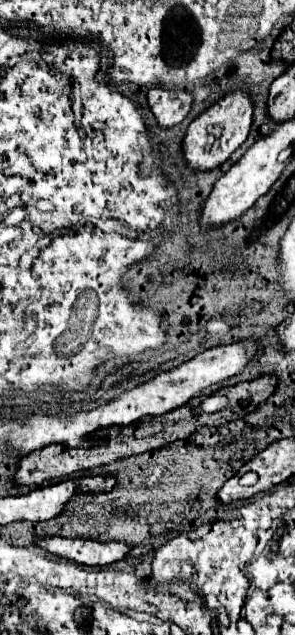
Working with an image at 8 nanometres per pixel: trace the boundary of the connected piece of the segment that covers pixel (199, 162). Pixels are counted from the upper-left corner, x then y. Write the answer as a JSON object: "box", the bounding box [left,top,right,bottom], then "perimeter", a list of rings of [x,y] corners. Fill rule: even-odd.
{"box":[182,90,254,170],"perimeter":[[[234,90],[224,98],[220,98],[216,104],[212,104],[190,124],[188,134],[182,142],[182,152],[188,166],[194,170],[212,170],[212,168],[218,168],[222,162],[226,162],[230,154],[248,138],[248,132],[254,120],[252,116],[254,116],[254,102],[246,90]],[[214,124],[222,124],[224,130],[220,132],[220,136],[214,136],[208,132],[208,128]]]}

